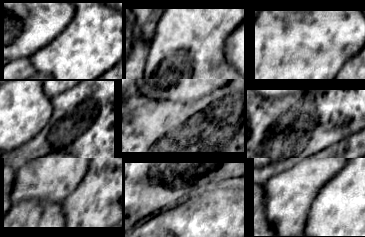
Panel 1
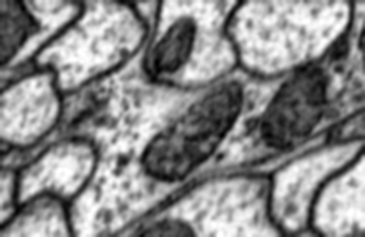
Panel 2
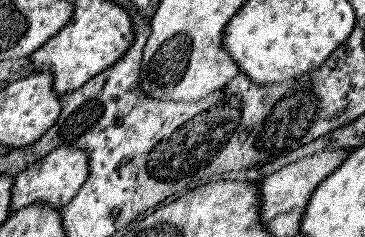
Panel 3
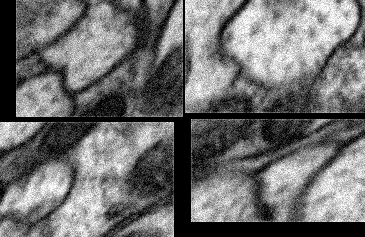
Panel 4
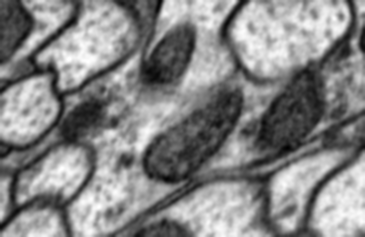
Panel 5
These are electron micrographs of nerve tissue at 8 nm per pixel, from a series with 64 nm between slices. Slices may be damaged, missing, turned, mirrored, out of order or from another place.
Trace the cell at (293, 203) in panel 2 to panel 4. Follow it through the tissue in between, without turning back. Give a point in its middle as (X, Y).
(282, 184)

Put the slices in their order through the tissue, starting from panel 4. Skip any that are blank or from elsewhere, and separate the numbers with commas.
4, 1, 3, 5, 2

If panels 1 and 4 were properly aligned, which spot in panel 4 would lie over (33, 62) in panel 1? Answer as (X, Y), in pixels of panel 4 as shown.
(45, 58)

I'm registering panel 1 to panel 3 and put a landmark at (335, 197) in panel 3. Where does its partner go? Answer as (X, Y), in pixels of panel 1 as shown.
(345, 195)

